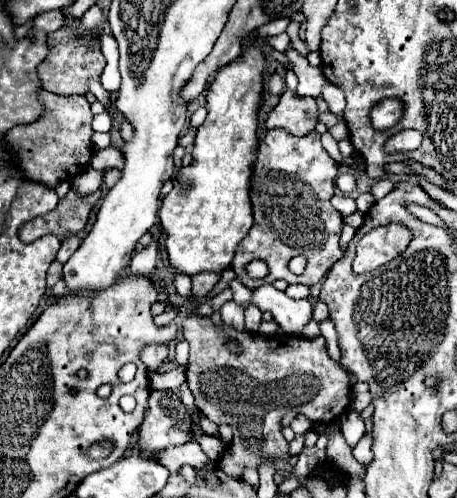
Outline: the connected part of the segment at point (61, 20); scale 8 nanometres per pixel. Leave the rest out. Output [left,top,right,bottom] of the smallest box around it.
[34,10,66,32]

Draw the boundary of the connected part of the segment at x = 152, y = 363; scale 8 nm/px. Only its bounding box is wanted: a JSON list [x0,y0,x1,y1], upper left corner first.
[140,344,168,370]

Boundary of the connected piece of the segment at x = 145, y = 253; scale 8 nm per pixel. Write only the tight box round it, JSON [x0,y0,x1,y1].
[130,238,158,276]

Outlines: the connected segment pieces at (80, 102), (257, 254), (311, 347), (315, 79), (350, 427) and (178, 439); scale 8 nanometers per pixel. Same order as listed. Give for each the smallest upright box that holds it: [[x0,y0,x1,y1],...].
[[6,92,92,188],[232,128,344,290],[182,316,350,478],[286,50,326,98],[340,406,366,446],[138,390,192,456]]

